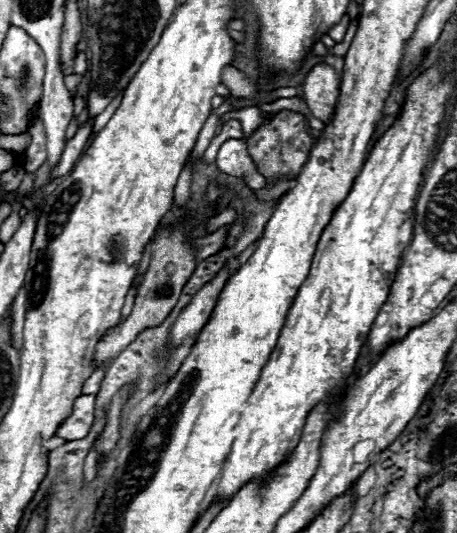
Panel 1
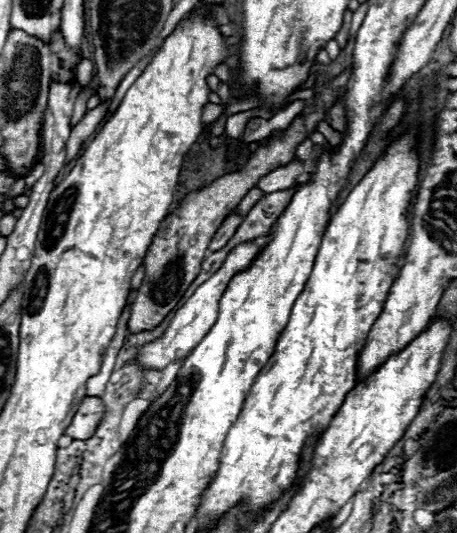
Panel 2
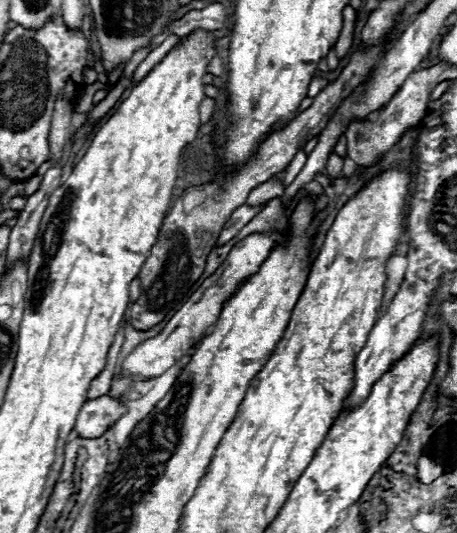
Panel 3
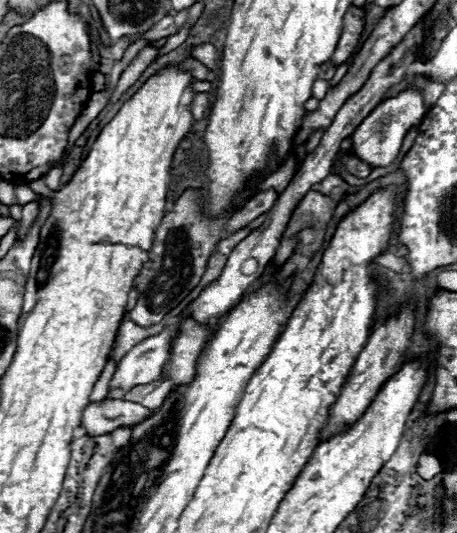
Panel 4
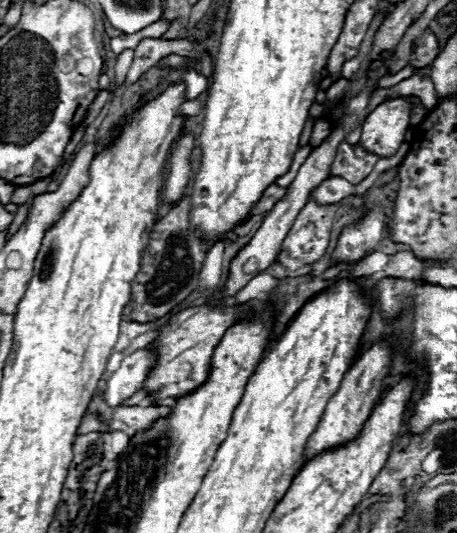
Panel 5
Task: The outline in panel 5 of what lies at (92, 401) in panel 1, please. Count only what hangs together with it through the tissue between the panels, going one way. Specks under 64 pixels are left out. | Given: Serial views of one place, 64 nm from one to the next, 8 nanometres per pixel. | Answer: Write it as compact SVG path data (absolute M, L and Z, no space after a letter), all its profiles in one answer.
M118 406L114 410L112 430L122 430L128 438L132 438L136 432L150 428L158 418L166 418L172 412L168 406Z

